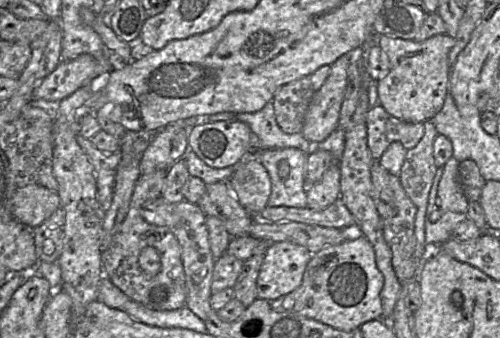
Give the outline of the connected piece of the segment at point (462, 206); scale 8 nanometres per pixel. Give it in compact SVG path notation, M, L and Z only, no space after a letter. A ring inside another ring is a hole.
M453 157L442 167L443 175L437 190L437 211L467 213L469 202L459 181L459 162Z

